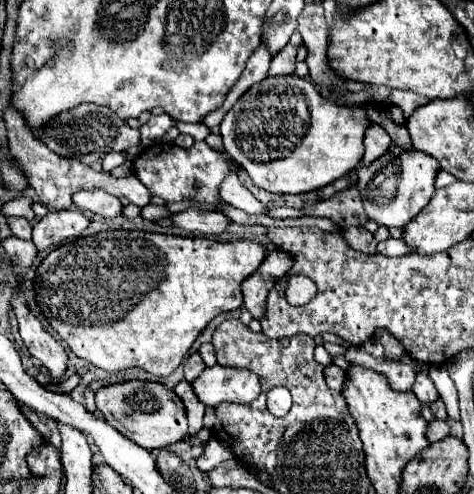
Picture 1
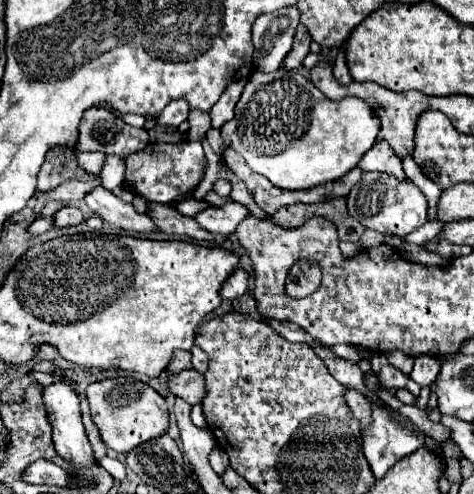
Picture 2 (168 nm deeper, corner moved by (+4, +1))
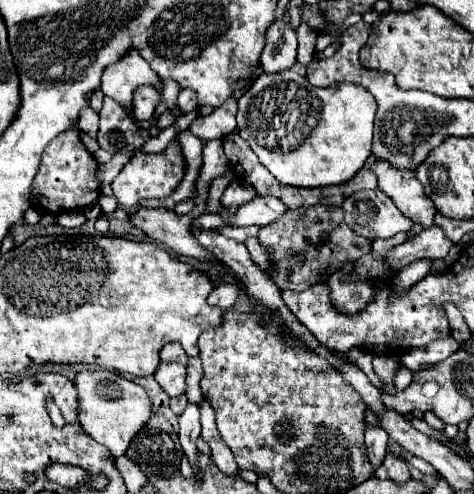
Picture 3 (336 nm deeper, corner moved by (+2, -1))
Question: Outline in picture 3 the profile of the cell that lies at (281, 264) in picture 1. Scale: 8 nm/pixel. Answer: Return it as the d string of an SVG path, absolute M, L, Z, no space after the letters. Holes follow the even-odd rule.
M229 282L229 284L219 284L219 286L215 286L215 288L211 290L207 302L209 302L211 306L221 308L221 310L229 310L229 308L235 304L235 300L237 300L239 294L241 294L241 288L239 288L239 286L233 286L231 282Z

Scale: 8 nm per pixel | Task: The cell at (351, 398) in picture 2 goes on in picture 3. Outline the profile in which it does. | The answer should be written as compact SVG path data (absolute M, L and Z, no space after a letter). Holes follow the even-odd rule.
M367 428L365 430L365 446L367 446L367 456L369 456L369 462L373 466L373 476L375 476L375 470L381 466L385 454L387 454L387 432L381 428L381 430L373 430L373 428Z

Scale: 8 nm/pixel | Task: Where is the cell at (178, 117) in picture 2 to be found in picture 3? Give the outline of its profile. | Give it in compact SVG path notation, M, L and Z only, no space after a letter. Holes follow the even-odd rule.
M187 88L187 90L181 90L177 104L179 104L179 108L183 110L183 114L185 114L185 112L191 112L193 108L197 108L197 94L195 94L193 90L189 90L189 88Z

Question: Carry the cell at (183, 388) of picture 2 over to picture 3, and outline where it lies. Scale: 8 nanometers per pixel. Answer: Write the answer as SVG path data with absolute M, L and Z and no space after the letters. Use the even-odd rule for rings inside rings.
M161 362L153 376L169 396L179 396L185 392L185 366Z

